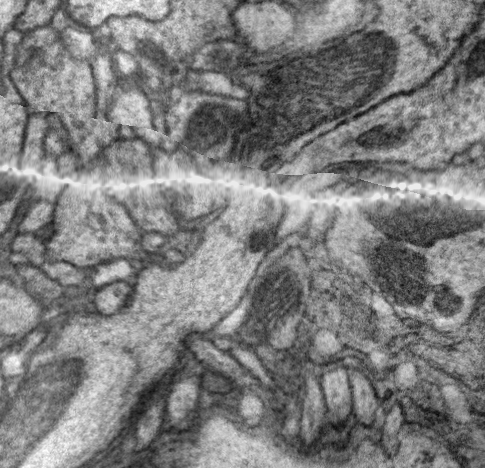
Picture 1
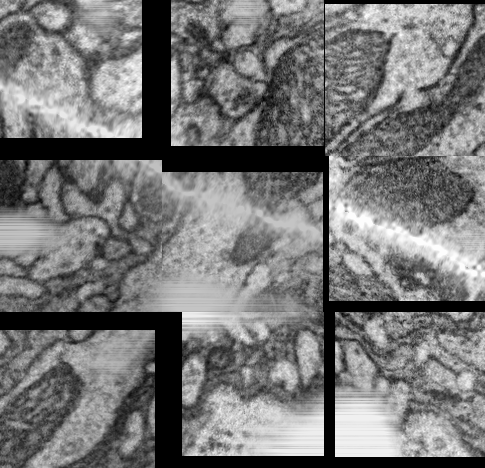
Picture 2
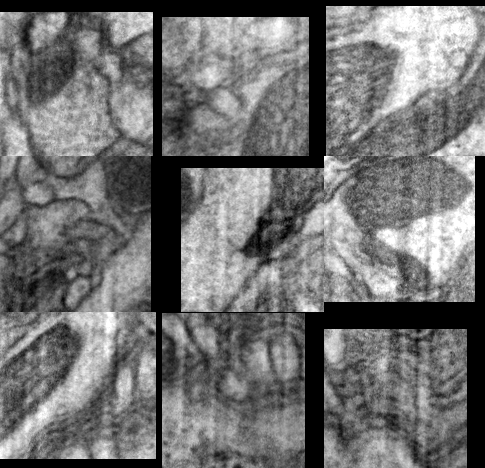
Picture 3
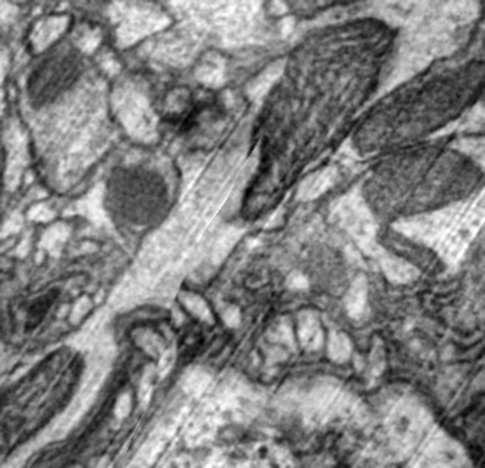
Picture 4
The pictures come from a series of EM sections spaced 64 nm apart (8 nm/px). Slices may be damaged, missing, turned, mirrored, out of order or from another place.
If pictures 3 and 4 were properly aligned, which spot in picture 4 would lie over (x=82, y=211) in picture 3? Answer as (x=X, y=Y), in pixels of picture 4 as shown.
(x=86, y=230)

